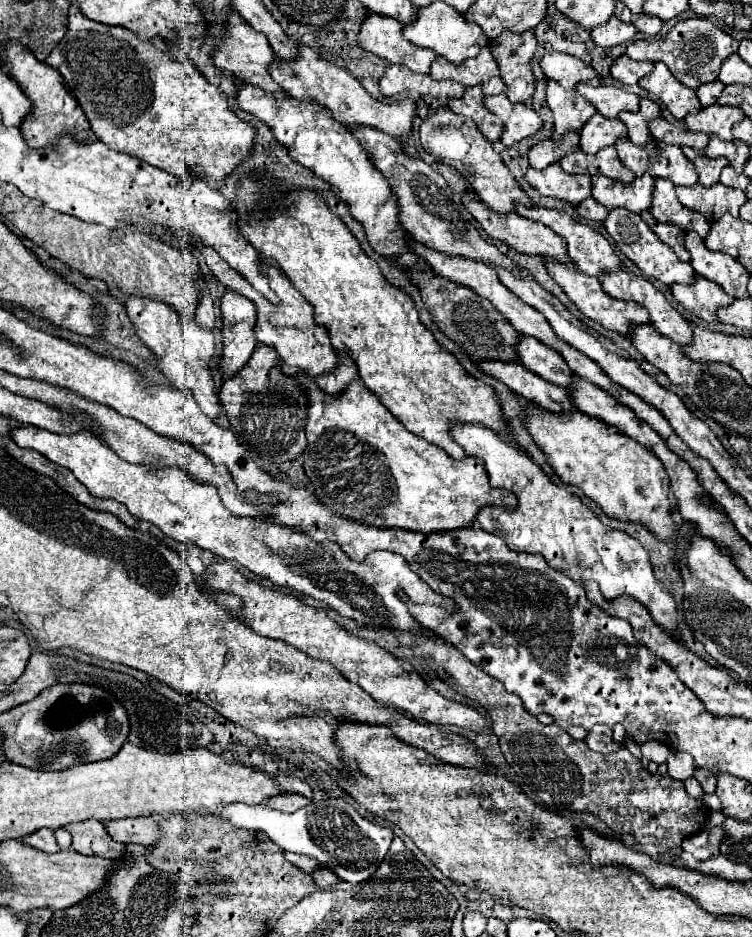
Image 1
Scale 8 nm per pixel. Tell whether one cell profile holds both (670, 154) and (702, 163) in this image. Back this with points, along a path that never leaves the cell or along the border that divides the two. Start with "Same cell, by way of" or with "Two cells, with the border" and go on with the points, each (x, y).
Two cells, with the border (682, 147), (683, 154), (685, 154), (685, 156), (689, 158), (691, 162), (693, 162), (694, 167), (696, 168), (698, 174), (698, 183)

